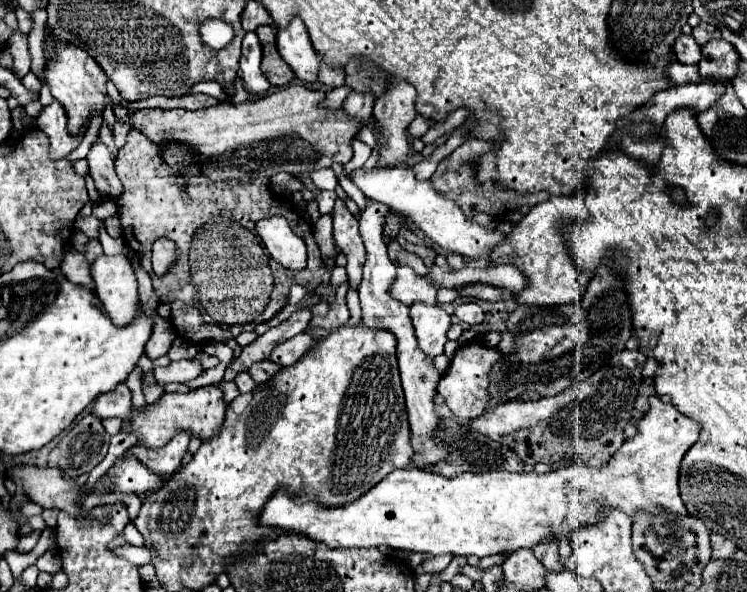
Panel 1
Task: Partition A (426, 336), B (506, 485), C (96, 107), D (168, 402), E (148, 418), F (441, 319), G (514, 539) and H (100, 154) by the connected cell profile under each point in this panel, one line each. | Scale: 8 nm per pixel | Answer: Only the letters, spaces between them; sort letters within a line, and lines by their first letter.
A F
B G
C
D E
H

